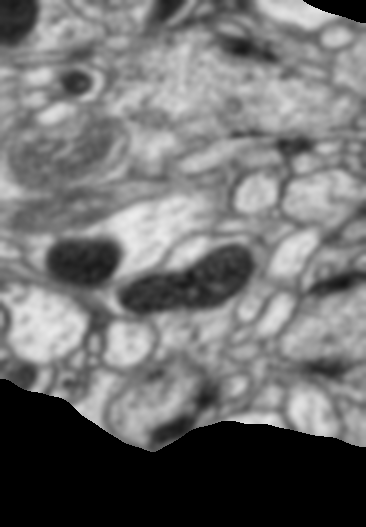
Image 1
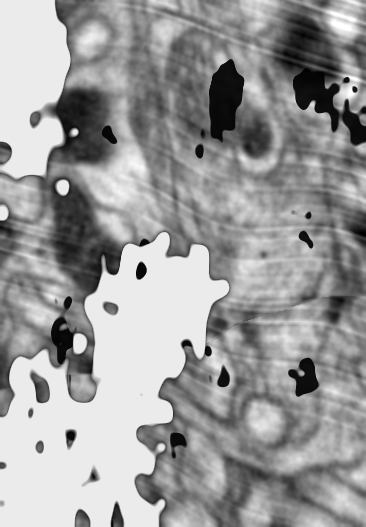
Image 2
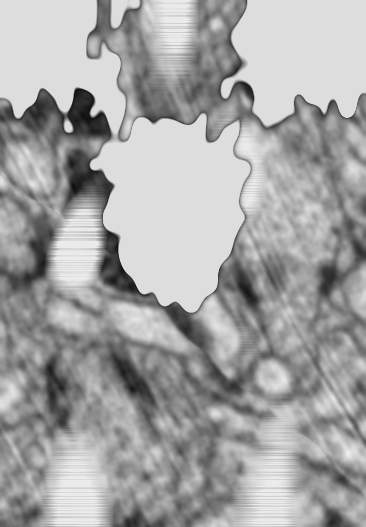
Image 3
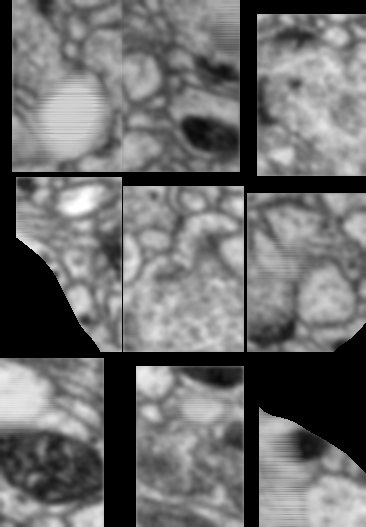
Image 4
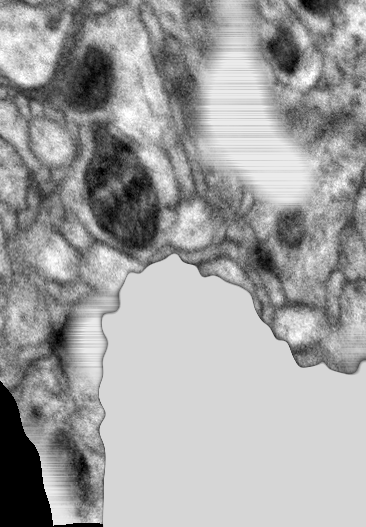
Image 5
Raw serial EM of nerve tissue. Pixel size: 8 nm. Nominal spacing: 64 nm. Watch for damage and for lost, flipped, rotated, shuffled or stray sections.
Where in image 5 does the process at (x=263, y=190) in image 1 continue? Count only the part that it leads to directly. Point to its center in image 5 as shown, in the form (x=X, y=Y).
(x=193, y=231)

